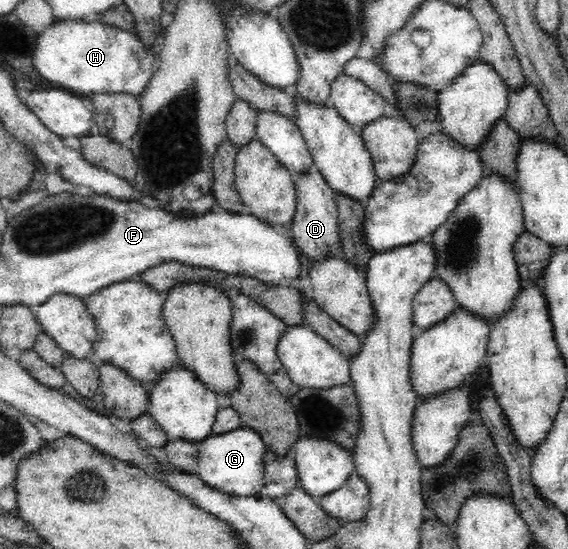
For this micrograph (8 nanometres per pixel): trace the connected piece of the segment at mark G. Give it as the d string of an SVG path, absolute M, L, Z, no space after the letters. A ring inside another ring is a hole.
M239 427L231 432L213 434L199 445L199 460L195 473L209 487L238 498L259 495L266 483L264 456L268 449L261 435L251 427Z

